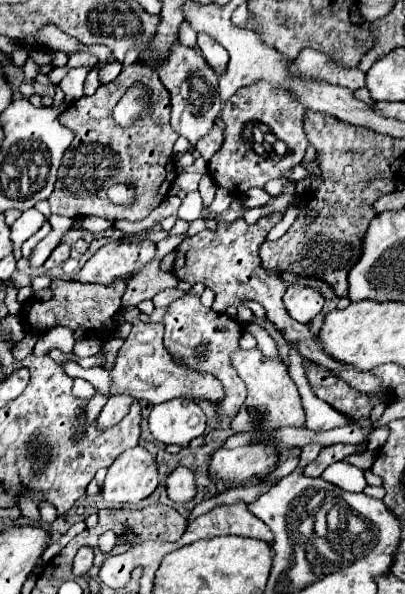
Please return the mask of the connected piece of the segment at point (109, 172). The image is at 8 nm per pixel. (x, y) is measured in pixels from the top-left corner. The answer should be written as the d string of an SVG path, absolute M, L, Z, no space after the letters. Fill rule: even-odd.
M140 61L132 63L128 69L124 69L120 73L118 79L114 79L108 85L100 85L94 95L74 101L58 117L58 121L74 133L74 141L72 141L72 147L68 147L68 151L64 153L64 159L62 159L62 165L60 165L60 171L58 171L58 179L56 179L56 187L54 187L52 195L48 197L52 213L60 213L60 215L68 215L68 217L98 215L98 217L104 217L104 219L110 219L110 221L116 221L116 219L140 221L140 219L148 217L150 211L156 209L168 197L168 193L172 189L172 183L176 179L176 169L174 169L174 159L172 159L172 145L178 139L178 135L172 131L170 126L170 95L168 89L162 85L162 81L160 81L160 77L155 70L146 69L144 63L140 63ZM136 81L142 81L146 87L150 87L152 99L154 99L154 109L150 111L148 117L134 123L130 129L122 129L122 127L118 127L114 123L112 109L118 103L118 99L126 93L126 89ZM116 183L132 183L136 187L138 201L136 201L136 205L132 209L118 209L116 205L112 205L108 201L106 191L108 191L108 187L112 187Z

